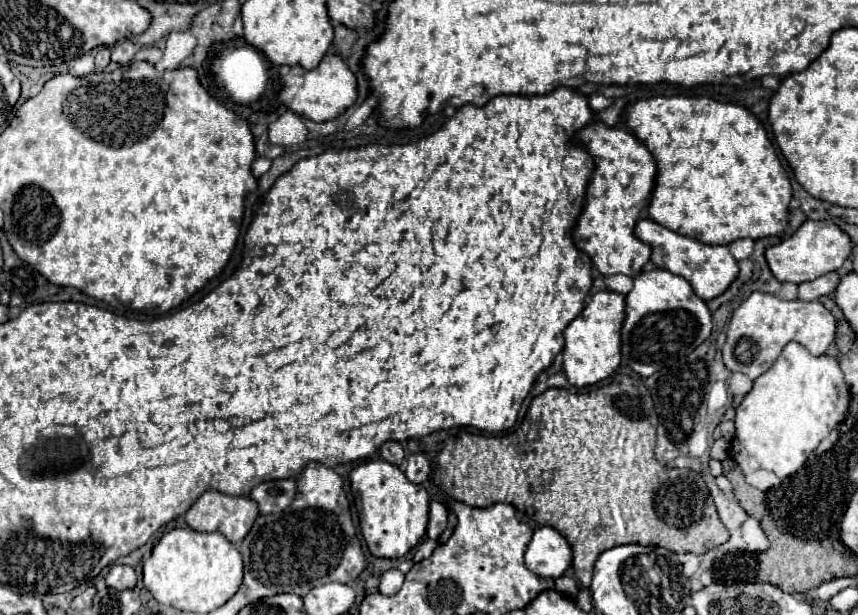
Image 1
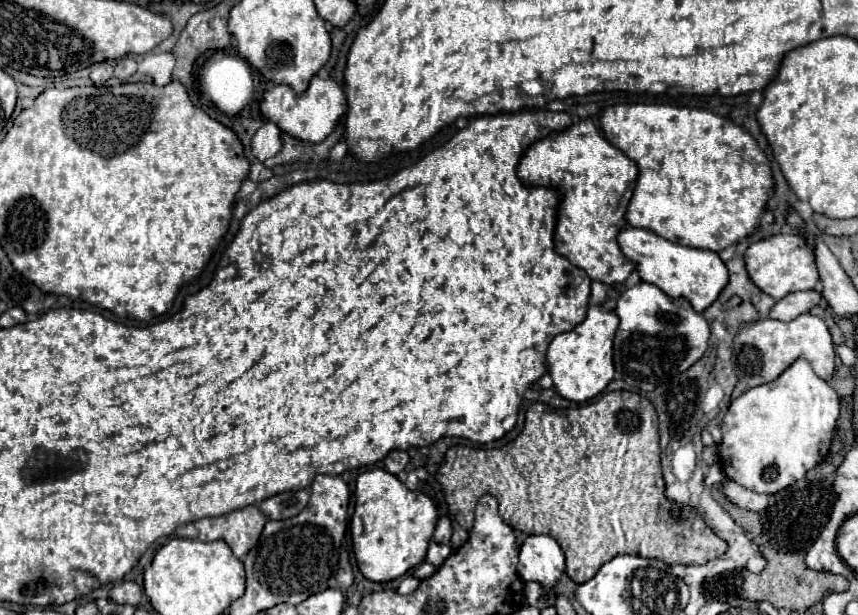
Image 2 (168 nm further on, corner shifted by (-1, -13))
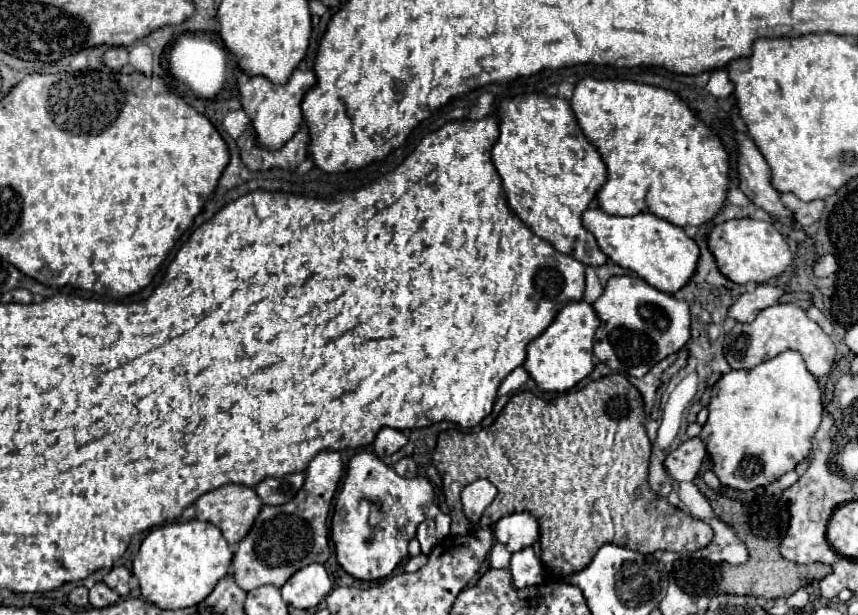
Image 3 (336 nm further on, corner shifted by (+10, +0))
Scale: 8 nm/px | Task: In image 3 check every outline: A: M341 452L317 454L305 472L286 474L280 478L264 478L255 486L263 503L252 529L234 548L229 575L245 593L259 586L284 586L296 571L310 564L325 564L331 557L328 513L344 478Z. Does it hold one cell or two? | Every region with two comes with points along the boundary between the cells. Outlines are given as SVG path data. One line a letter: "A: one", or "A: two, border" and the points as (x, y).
A: two, border (305, 472), (303, 483), (289, 501), (278, 505), (263, 505)

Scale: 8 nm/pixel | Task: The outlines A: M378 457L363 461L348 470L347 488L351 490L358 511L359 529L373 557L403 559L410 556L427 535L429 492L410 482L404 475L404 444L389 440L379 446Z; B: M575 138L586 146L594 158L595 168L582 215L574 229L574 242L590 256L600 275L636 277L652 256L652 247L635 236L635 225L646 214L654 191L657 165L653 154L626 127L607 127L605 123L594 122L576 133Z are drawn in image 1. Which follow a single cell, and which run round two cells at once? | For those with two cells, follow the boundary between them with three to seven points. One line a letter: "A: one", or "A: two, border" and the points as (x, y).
A: two, border (377, 457), (389, 461), (401, 467)
B: one

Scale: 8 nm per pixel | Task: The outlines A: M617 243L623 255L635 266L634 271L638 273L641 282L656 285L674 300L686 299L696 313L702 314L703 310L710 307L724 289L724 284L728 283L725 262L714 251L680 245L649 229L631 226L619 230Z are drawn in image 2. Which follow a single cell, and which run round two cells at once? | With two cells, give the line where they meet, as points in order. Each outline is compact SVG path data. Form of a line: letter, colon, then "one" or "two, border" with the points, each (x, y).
A: one

